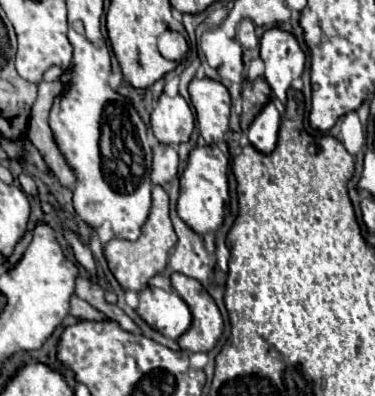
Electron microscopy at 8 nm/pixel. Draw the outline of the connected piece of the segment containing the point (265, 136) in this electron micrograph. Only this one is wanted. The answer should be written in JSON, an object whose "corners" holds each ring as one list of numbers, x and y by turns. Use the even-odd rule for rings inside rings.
{"corners":[[273,99,263,107,263,111,255,117,251,123,247,137,249,143,261,151,261,153,271,153,275,143,277,143,277,131,279,131,279,113,273,105]]}

